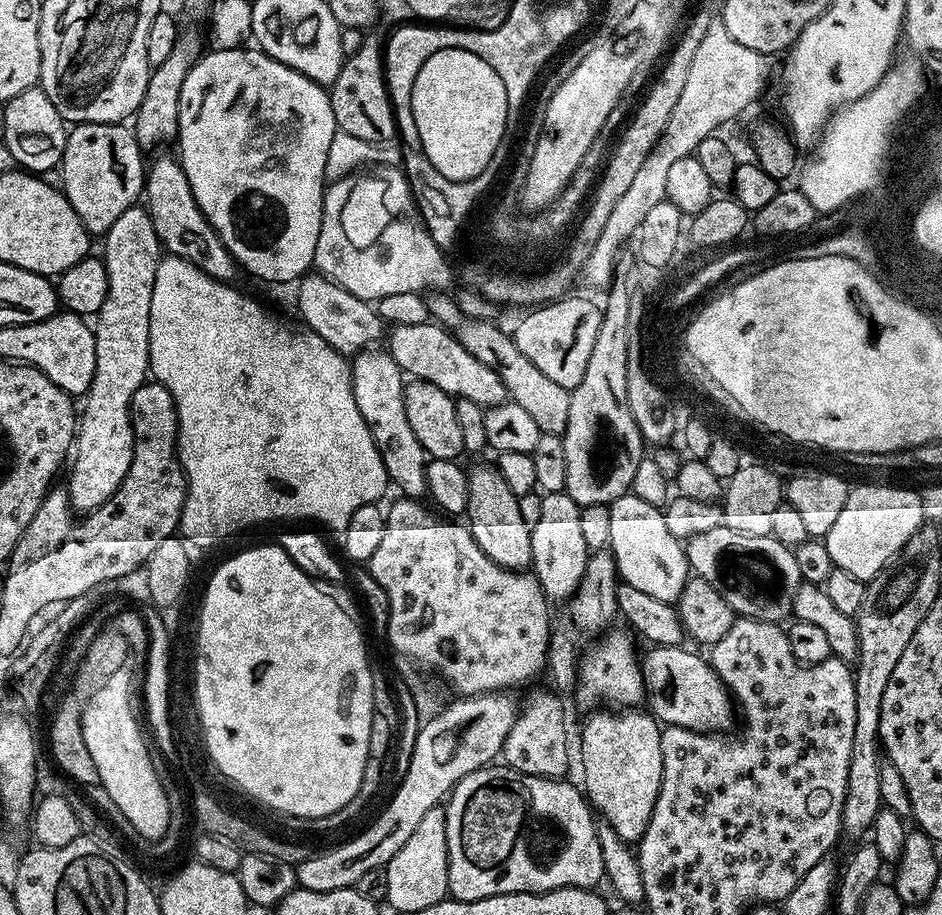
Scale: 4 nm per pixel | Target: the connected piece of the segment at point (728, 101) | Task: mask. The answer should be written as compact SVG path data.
M723 19L712 21L710 30L702 37L698 51L690 62L690 70L686 77L686 86L678 97L678 102L670 114L670 122L666 122L666 130L662 130L662 138L646 154L646 162L632 179L626 194L622 194L606 221L606 230L598 238L594 250L590 250L590 258L586 258L582 269L582 277L588 284L601 290L612 283L616 262L621 255L624 243L635 237L638 226L646 219L646 214L655 204L666 199L666 178L670 175L670 166L678 162L678 158L693 155L699 143L713 135L727 120L746 111L760 96L764 83L768 80L768 60L765 53L750 50L750 46L742 46L730 38L730 30L726 30Z

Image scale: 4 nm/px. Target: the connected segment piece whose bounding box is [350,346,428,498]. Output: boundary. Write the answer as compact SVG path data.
M373 346L366 348L351 359L352 389L359 413L370 427L371 436L382 454L389 479L404 491L407 497L420 498L425 495L425 466L428 457L422 450L421 443L414 435L414 430L407 421L405 406L406 383L404 373L387 349Z

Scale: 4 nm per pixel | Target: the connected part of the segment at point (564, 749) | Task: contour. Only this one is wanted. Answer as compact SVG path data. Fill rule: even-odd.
M536 692L528 701L523 701L502 753L505 765L522 774L541 776L558 780L567 777L568 772L568 724L564 721L564 704L557 693Z

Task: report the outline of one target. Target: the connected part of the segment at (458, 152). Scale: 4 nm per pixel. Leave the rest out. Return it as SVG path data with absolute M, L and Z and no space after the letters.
M438 50L422 62L418 78L414 78L412 109L422 150L442 178L472 180L482 174L488 163L497 159L504 132L509 131L506 86L494 66L470 50Z

